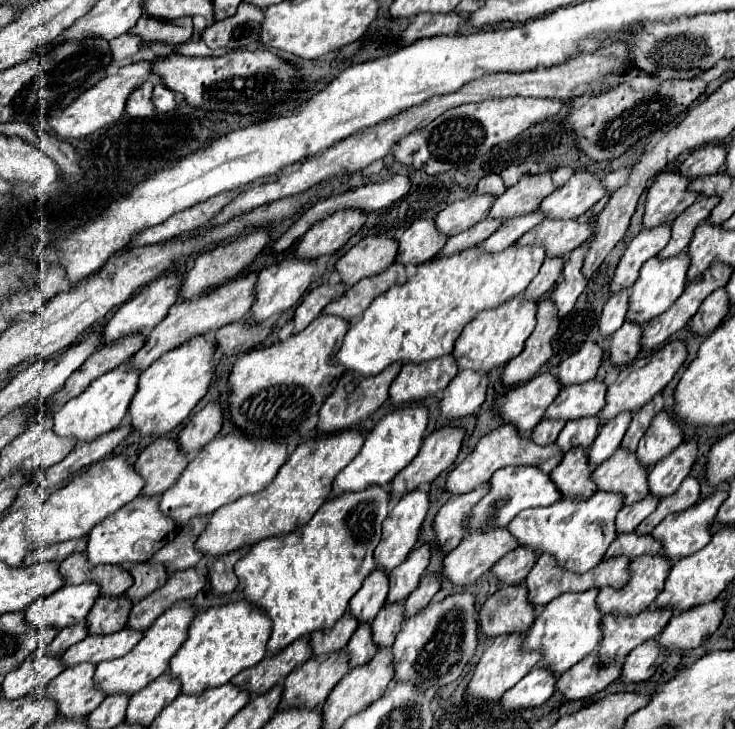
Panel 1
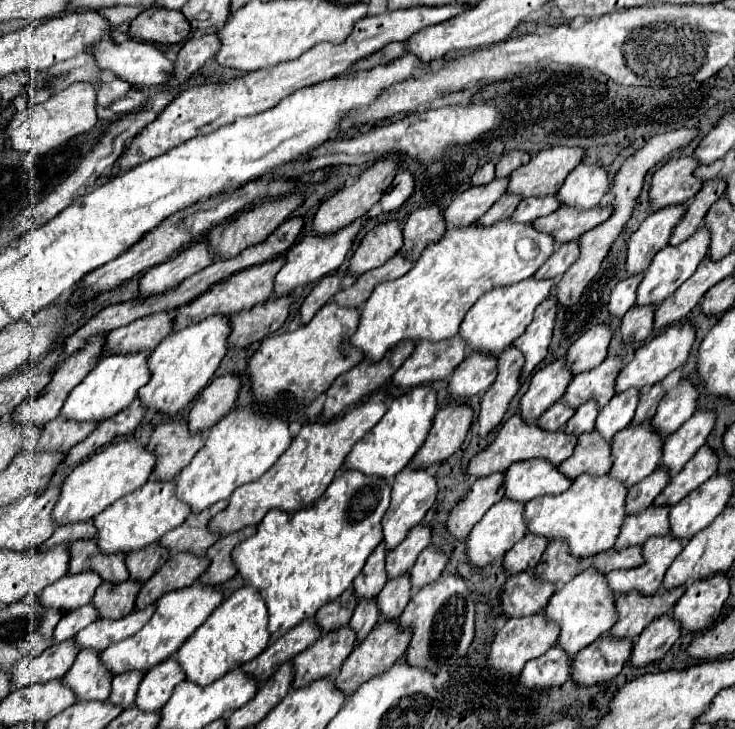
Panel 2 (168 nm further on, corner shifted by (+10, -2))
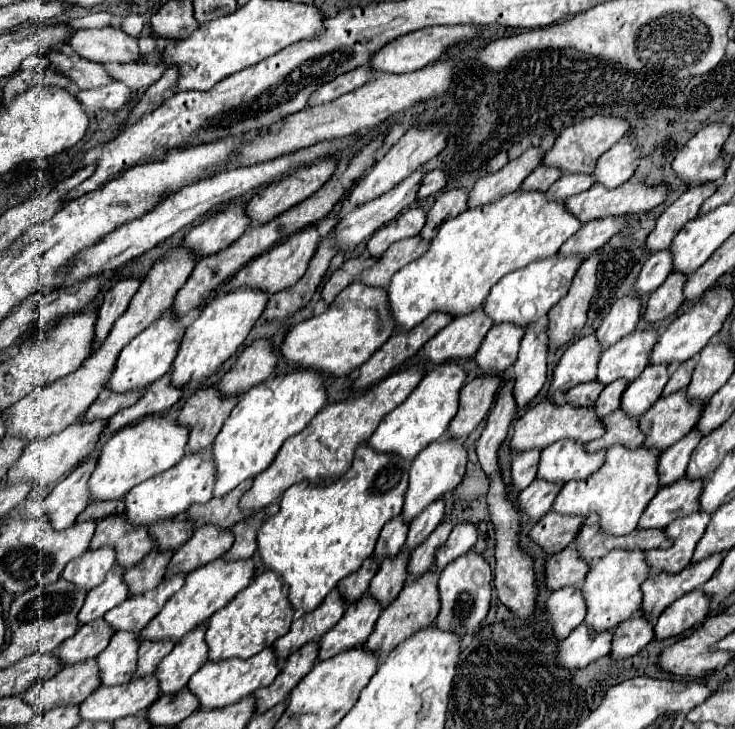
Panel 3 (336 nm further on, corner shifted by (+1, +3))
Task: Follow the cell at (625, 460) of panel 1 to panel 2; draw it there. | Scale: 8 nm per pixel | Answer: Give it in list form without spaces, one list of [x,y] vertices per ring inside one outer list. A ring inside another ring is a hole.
[[[643,422],[639,428],[623,428],[611,440],[613,466],[609,474],[627,484],[627,488],[639,484],[639,480],[647,478],[657,468],[661,444],[661,438],[649,428],[649,422]]]

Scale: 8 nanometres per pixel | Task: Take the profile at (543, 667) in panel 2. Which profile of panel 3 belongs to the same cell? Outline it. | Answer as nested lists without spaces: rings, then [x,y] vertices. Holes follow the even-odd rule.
[[[586,623],[578,625],[570,637],[560,643],[558,663],[568,669],[580,669],[592,661],[610,655],[610,635],[612,631],[590,631]]]

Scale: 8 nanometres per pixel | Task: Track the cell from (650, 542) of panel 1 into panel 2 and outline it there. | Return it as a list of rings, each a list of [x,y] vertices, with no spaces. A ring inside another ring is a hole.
[[[649,506],[641,514],[627,516],[623,526],[621,526],[621,532],[617,536],[613,550],[621,550],[621,548],[629,548],[629,546],[641,546],[651,536],[667,536],[669,534],[667,514],[669,514],[669,506],[663,506],[663,508]]]

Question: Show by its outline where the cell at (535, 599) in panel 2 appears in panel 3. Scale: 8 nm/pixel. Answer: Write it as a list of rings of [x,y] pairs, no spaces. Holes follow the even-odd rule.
[[[566,547],[564,551],[550,555],[546,561],[546,583],[552,591],[558,591],[566,585],[580,583],[586,577],[586,571],[590,571],[590,563],[582,563],[578,551]]]

